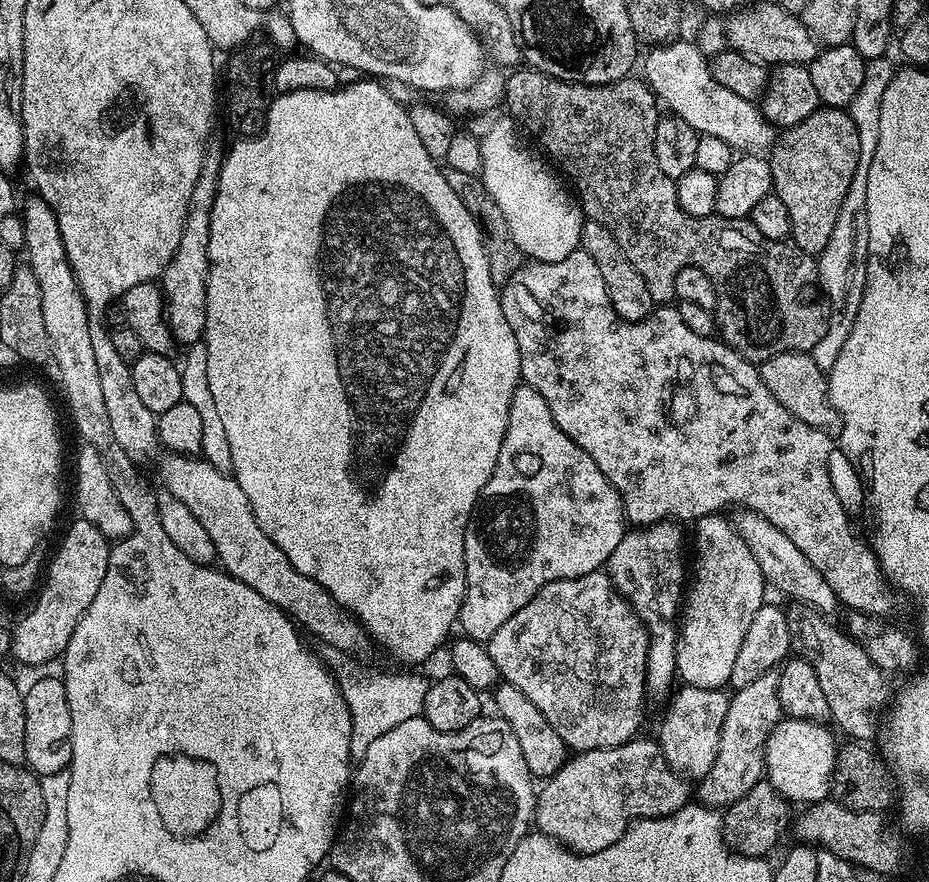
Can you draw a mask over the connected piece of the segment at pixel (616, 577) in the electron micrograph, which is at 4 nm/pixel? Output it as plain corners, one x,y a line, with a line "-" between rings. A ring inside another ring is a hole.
672,520
633,527
625,531
622,542
614,546
614,554
610,554
606,565
613,586
627,598
648,631
646,692
649,697
667,697
678,680
676,638
678,617
682,612
682,597
686,592
684,536
680,533
680,528
681,525

